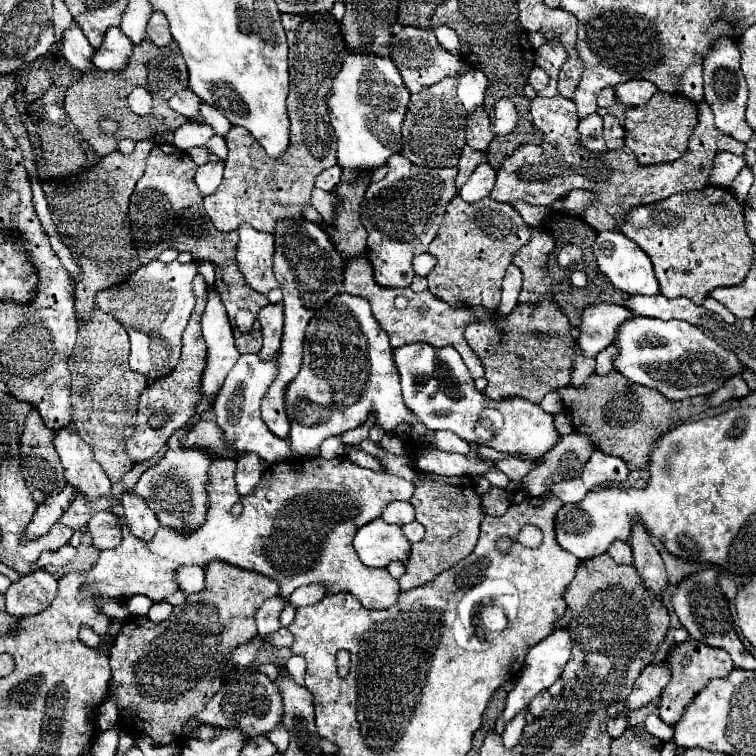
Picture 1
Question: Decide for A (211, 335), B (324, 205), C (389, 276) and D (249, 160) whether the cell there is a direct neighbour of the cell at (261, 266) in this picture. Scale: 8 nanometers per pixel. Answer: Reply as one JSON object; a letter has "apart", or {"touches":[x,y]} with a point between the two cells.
{"A":"apart","B":"apart","C":"apart","D":{"touches":[254,227]}}

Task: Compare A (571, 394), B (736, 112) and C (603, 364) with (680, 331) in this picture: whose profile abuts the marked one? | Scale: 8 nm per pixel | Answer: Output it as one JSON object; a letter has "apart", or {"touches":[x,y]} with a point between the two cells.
{"A":{"touches":[654,389]},"B":"apart","C":{"touches":[614,355]}}

